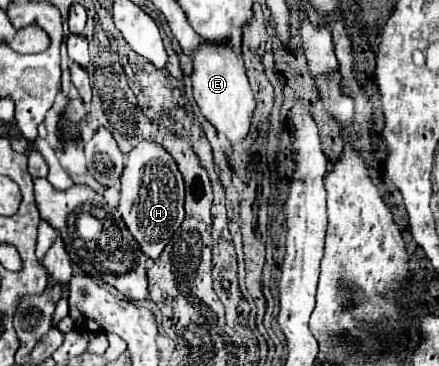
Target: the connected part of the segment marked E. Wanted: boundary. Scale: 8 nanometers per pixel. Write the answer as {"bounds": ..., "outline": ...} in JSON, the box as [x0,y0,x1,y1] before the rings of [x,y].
{"bounds":[194,42,256,144],"outline":[[[202,42],[202,48],[198,48],[194,56],[194,100],[200,106],[204,118],[230,142],[240,144],[248,138],[252,114],[256,108],[256,98],[252,94],[252,88],[248,84],[248,76],[244,70],[244,64],[236,58],[230,44],[206,44]]]}

